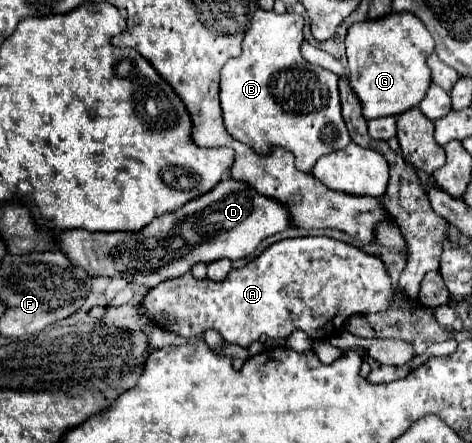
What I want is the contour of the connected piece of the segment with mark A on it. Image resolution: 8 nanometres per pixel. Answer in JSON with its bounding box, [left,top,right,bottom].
[140,236,392,348]

